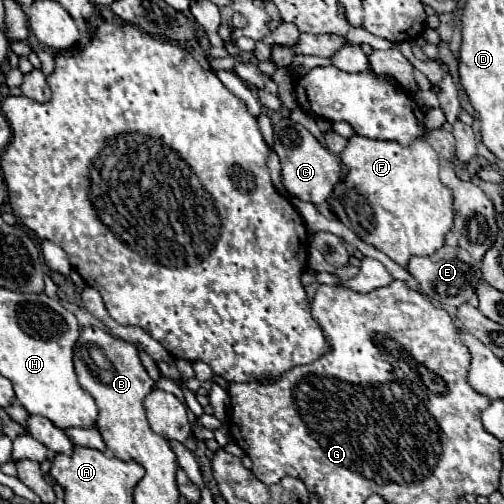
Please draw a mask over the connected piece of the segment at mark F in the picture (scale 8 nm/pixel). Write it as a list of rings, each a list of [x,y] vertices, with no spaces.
[[[356,134],[348,140],[340,158],[348,168],[348,176],[344,182],[336,184],[334,196],[338,196],[338,202],[344,206],[350,218],[350,228],[358,238],[382,250],[404,268],[412,256],[430,256],[444,246],[444,238],[454,224],[452,192],[440,182],[438,154],[424,138],[416,138],[410,146],[400,146],[398,142],[370,140]]]

